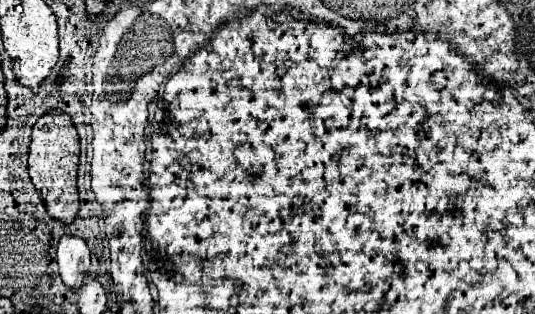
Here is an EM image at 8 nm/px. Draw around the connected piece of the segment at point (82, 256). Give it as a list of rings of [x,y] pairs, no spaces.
[[[64,234],[58,242],[56,262],[60,268],[60,276],[68,288],[78,288],[82,284],[82,276],[90,268],[90,248],[84,238]]]

